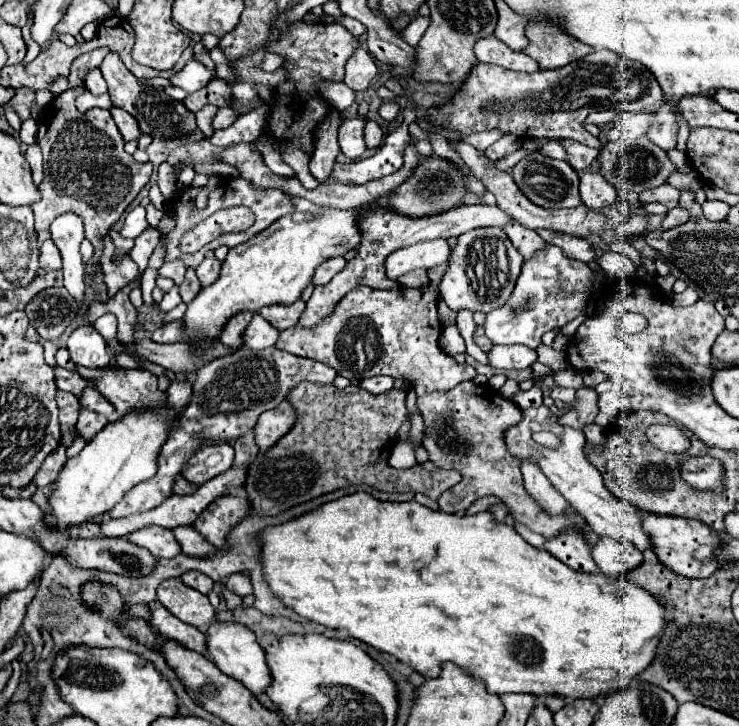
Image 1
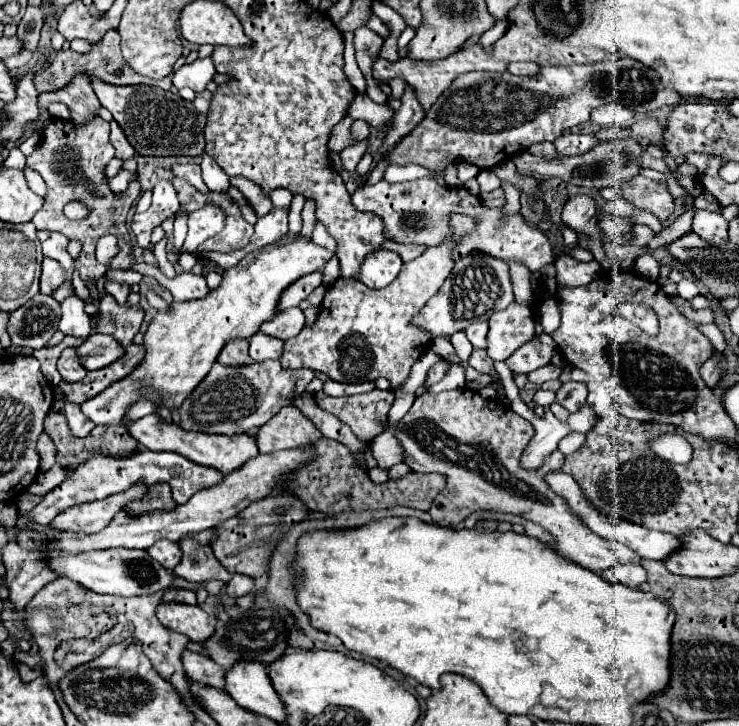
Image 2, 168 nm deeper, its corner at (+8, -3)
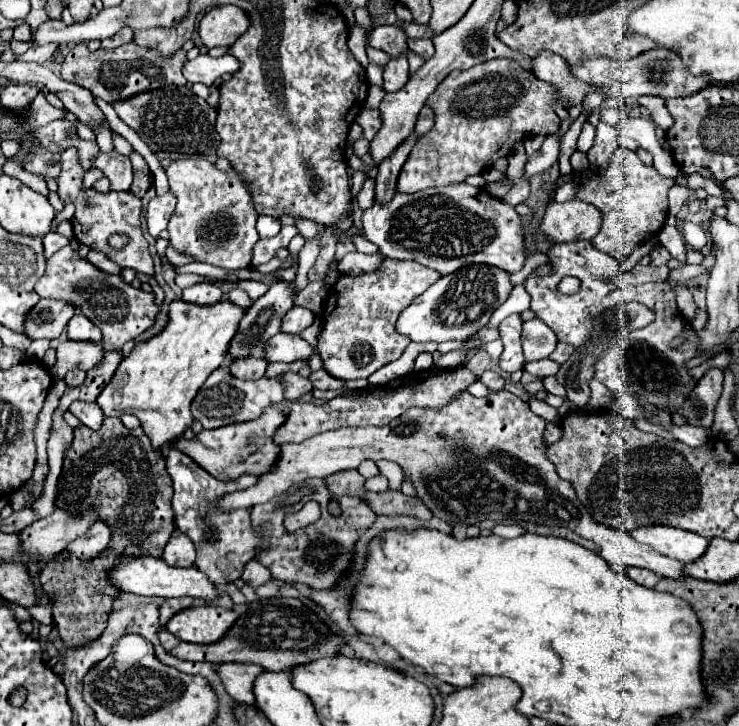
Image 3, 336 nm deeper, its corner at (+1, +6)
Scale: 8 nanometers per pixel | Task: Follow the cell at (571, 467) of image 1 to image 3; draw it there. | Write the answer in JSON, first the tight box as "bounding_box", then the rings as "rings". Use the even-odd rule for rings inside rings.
{"bounding_box":[630,526,708,564],"rings":[[[644,526],[632,530],[630,534],[636,542],[648,544],[656,552],[682,564],[694,562],[708,548],[708,540],[704,536],[672,526]]]}

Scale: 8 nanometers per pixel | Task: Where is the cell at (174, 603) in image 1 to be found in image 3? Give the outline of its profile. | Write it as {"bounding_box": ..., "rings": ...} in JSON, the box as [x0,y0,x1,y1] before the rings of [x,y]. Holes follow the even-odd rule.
{"bounding_box":[166,606,238,644],"rings":[[[216,606],[184,608],[168,620],[166,630],[170,630],[172,634],[186,642],[210,644],[216,642],[216,638],[222,638],[236,618],[238,614],[234,610]]]}

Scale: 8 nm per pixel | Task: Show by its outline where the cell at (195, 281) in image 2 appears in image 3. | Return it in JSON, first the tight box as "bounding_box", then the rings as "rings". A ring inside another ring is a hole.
{"bounding_box":[182,284,222,304],"rings":[[[194,284],[182,292],[182,300],[194,302],[194,304],[212,304],[222,298],[222,288],[218,284]]]}

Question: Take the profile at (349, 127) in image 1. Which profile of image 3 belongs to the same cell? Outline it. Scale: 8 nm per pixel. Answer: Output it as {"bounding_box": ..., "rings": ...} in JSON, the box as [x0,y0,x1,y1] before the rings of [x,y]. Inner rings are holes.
{"bounding_box":[356,108,380,140],"rings":[[[364,108],[358,116],[356,116],[356,124],[362,128],[364,136],[368,140],[372,140],[380,128],[380,116],[378,116],[378,110],[368,110]]]}

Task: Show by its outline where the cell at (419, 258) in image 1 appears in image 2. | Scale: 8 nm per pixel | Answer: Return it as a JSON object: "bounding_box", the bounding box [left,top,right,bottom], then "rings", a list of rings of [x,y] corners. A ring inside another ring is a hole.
{"bounding_box":[357,251,401,289],"rings":[[[373,251],[365,257],[365,263],[361,263],[357,281],[365,283],[371,289],[383,289],[397,277],[397,273],[401,271],[401,263],[401,257],[393,251]]]}

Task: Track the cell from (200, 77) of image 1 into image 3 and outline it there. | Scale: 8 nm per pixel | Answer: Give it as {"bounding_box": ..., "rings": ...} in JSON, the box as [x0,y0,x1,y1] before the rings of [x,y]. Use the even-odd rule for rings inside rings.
{"bounding_box":[184,54,240,86],"rings":[[[200,54],[198,58],[188,60],[184,64],[184,78],[188,82],[192,82],[192,84],[194,82],[202,82],[202,84],[210,86],[222,74],[226,74],[226,72],[234,74],[238,70],[238,66],[240,66],[238,60],[232,58],[232,56],[228,56],[228,54],[224,54],[220,58],[212,58],[208,54]]]}

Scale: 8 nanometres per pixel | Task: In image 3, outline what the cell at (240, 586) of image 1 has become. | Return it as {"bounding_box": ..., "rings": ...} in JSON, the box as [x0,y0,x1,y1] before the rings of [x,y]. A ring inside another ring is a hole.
{"bounding_box":[242,560,270,588],"rings":[[[250,560],[246,566],[244,566],[244,572],[242,572],[242,580],[246,584],[250,584],[252,588],[258,588],[262,584],[266,584],[270,580],[270,570],[266,566],[262,566],[260,562],[256,560]]]}

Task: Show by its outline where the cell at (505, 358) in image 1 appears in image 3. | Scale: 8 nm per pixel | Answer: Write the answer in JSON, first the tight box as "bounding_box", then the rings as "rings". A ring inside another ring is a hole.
{"bounding_box":[522,318,558,362],"rings":[[[538,318],[524,322],[522,330],[522,346],[524,346],[524,358],[526,362],[548,358],[558,344],[556,334]]]}

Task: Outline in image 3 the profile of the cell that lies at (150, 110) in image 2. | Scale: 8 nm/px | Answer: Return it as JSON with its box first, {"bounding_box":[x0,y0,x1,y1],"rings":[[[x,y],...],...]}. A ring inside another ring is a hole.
{"bounding_box":[114,86,220,154],"rings":[[[166,86],[158,90],[148,90],[134,94],[126,100],[116,100],[114,104],[116,114],[148,144],[152,152],[184,152],[184,154],[216,154],[216,146],[220,138],[216,138],[214,122],[216,110],[208,106],[208,102],[200,96],[192,94],[192,90]]]}

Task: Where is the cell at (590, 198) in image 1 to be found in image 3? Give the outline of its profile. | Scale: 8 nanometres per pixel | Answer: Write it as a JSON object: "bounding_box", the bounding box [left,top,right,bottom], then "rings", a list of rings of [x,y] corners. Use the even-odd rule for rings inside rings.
{"bounding_box":[540,200,602,242],"rings":[[[570,200],[564,204],[548,204],[540,230],[554,242],[574,242],[592,240],[600,232],[600,226],[602,214],[596,206],[582,200]]]}

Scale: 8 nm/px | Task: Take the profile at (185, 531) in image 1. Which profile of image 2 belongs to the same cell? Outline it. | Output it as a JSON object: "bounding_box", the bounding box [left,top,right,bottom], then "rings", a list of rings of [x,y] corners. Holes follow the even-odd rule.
{"bounding_box":[173,537,231,583],"rings":[[[185,537],[179,541],[183,549],[181,563],[173,569],[177,577],[183,577],[191,583],[205,583],[211,579],[221,579],[223,583],[229,583],[231,573],[221,567],[221,563],[215,559],[211,547],[199,545],[191,537]]]}

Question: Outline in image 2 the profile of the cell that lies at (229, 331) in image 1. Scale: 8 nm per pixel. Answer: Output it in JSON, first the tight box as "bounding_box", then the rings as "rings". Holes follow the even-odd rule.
{"bounding_box":[219,339,253,367],"rings":[[[235,339],[233,343],[229,343],[229,345],[221,351],[219,361],[221,361],[225,367],[243,367],[243,365],[249,365],[249,363],[253,363],[253,359],[249,359],[247,347],[249,347],[249,341],[245,341],[245,339]]]}

